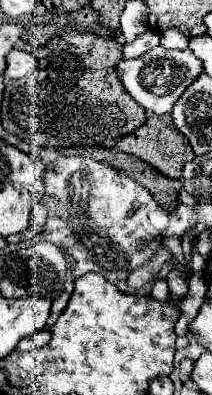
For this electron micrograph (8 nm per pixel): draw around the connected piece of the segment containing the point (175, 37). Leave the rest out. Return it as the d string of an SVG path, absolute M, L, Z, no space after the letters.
M170 28L170 30L166 30L166 32L160 34L160 46L184 50L184 48L188 48L188 38L184 34L180 34L178 30L172 30Z

